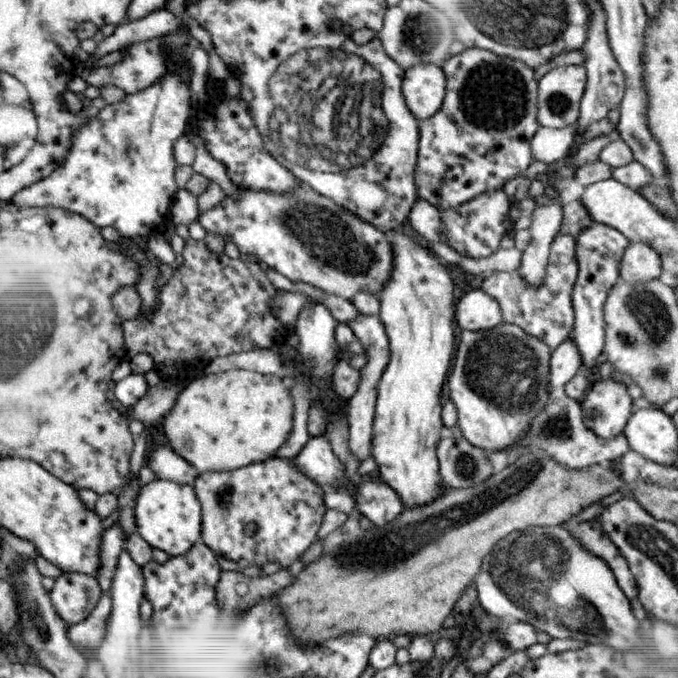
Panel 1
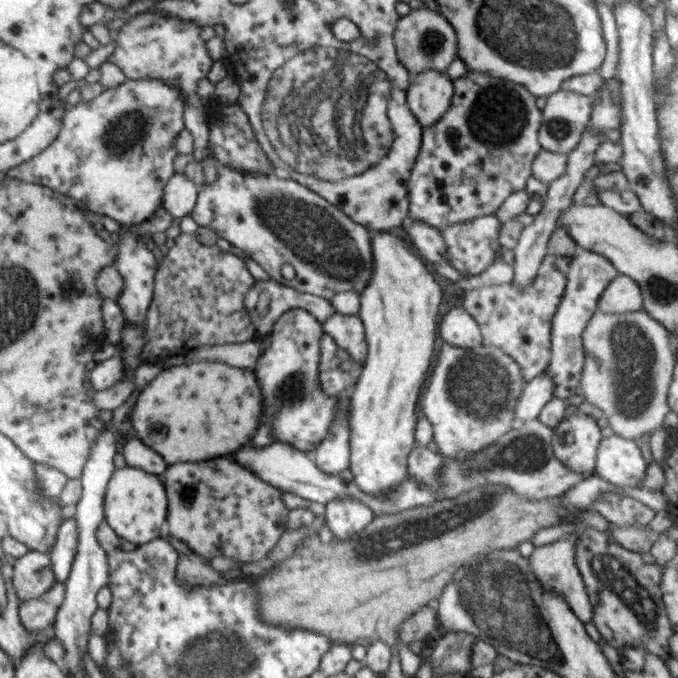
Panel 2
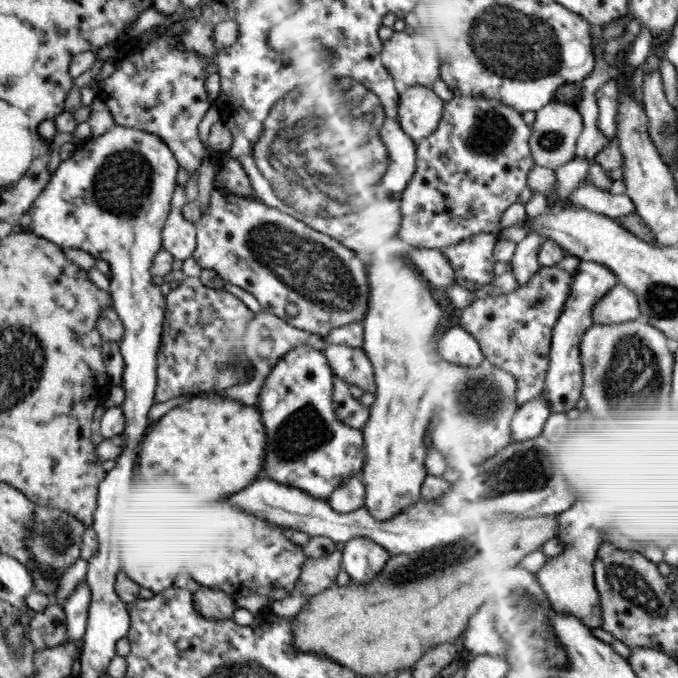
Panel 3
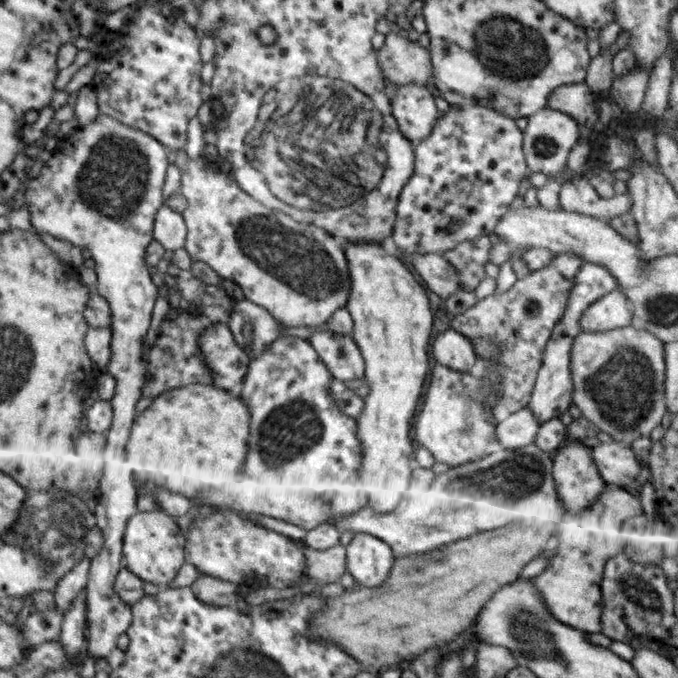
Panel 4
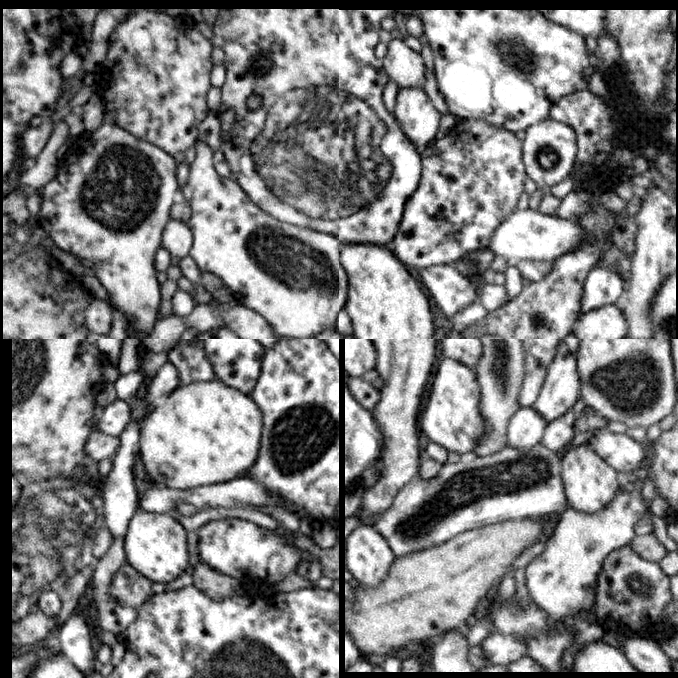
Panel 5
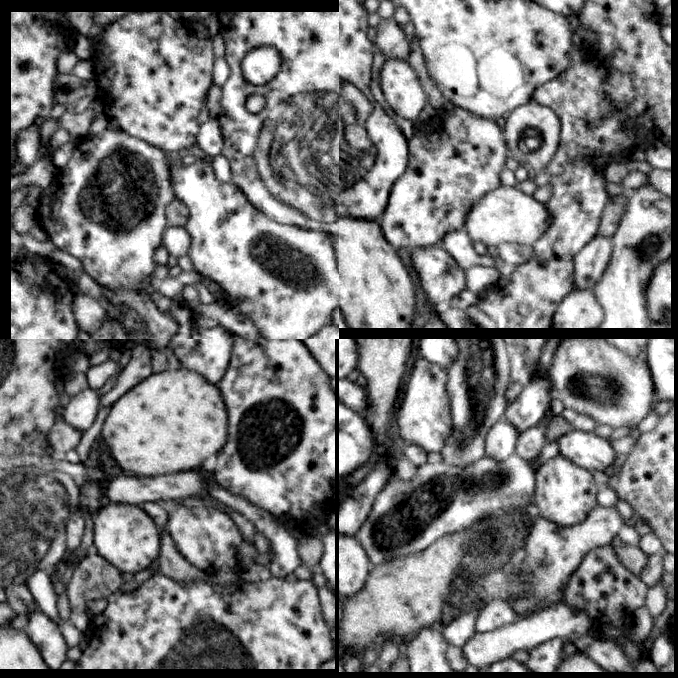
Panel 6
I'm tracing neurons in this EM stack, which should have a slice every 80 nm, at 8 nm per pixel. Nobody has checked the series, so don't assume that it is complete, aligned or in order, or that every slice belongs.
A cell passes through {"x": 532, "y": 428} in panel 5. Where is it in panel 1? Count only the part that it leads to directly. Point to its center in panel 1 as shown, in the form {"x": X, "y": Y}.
{"x": 566, "y": 363}

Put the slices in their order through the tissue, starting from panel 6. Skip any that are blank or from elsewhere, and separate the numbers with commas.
6, 5, 4, 3, 2, 1

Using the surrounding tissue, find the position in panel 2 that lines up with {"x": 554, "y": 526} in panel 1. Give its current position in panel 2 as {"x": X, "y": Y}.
{"x": 519, "y": 549}

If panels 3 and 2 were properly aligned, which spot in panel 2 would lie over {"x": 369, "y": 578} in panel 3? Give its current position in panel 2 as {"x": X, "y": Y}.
{"x": 350, "y": 543}

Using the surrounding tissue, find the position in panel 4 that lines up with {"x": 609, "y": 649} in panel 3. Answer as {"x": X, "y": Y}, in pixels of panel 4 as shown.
{"x": 617, "y": 656}

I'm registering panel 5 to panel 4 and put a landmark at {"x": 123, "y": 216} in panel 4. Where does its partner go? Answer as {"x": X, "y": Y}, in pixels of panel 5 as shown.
{"x": 131, "y": 226}

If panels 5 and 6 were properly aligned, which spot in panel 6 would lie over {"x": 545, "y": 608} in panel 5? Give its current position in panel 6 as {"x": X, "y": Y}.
{"x": 521, "y": 613}

